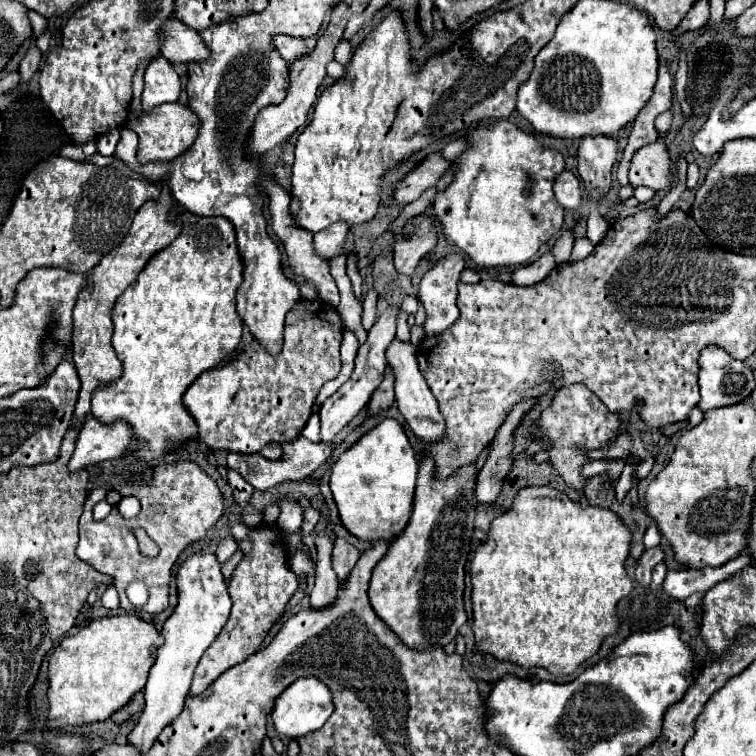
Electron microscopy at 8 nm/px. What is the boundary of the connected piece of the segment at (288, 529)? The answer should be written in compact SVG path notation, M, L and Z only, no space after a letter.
M281 502L281 514L277 518L277 526L283 534L299 534L301 522L303 522L303 510L297 506L297 502Z

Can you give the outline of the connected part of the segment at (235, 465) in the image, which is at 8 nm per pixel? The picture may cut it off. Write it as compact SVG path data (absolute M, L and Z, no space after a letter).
M299 436L297 440L291 440L287 444L283 444L283 456L279 460L267 460L265 456L261 454L253 454L253 456L243 456L243 454L235 454L231 452L227 456L227 466L233 468L235 472L239 472L255 490L269 490L281 482L289 482L289 480L303 480L307 478L309 474L313 474L325 460L327 456L331 454L331 446L325 444L325 442L319 442L319 444L313 444L309 440L305 440L303 436Z

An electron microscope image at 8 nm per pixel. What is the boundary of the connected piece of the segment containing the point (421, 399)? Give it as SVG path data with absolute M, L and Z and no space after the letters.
M393 338L385 356L387 356L387 364L391 366L391 370L395 374L395 396L397 396L399 412L405 416L405 420L411 426L411 430L415 432L415 436L419 436L425 442L441 440L443 430L445 430L445 422L439 414L437 400L433 398L429 386L425 384L423 374L419 372L417 358L415 358L415 346L411 342L401 342L399 338Z

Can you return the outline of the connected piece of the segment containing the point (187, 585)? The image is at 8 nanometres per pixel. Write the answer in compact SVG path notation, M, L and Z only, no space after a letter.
M195 554L187 558L179 568L177 588L179 588L179 604L163 624L161 630L163 644L155 652L155 662L151 666L149 680L143 690L147 706L139 718L139 724L127 738L129 744L143 754L151 748L161 730L181 714L199 658L219 636L231 612L227 584L221 576L221 566L213 554Z

